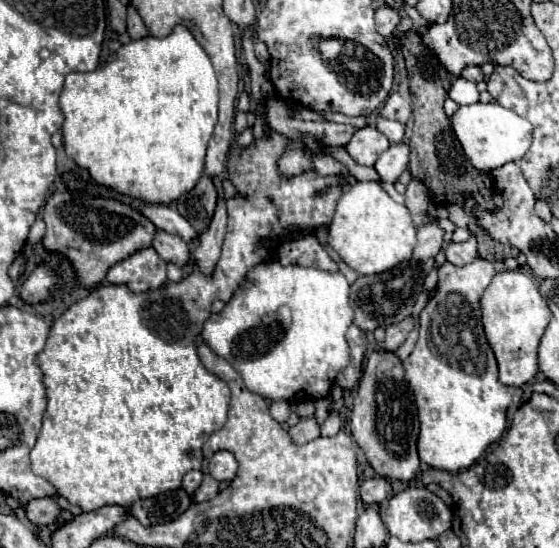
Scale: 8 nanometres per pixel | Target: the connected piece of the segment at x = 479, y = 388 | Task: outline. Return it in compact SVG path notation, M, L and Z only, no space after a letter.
M481 257L465 267L441 265L439 291L421 311L419 341L403 361L421 423L417 451L421 461L435 469L467 469L507 427L511 393L497 379L497 361L485 339L479 309L479 299L495 275L493 263Z

